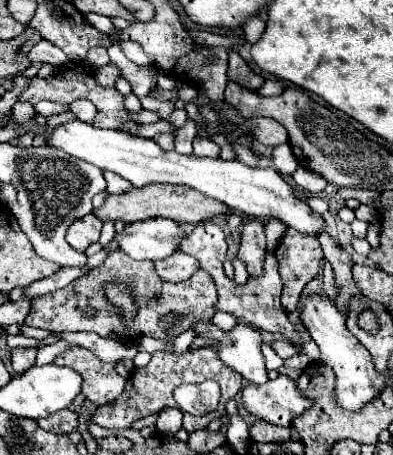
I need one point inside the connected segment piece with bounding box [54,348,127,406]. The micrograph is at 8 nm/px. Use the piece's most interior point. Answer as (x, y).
(100, 383)

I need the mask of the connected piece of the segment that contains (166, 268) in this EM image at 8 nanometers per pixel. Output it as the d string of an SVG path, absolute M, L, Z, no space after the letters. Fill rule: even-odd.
M176 252L170 258L156 262L158 276L168 282L188 280L198 268L200 268L200 264L196 262L196 258L192 258L190 254L184 254L184 252Z

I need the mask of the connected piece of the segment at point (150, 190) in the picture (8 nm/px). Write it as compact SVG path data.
M148 184L146 188L132 188L126 194L114 196L110 194L104 202L102 208L94 210L94 216L100 218L102 222L106 220L122 220L124 224L132 224L132 222L140 222L140 220L148 220L148 218L170 218L176 222L186 222L186 224L200 224L206 222L218 214L228 212L228 208L224 204L220 204L218 200L212 200L188 186L170 186L170 184Z

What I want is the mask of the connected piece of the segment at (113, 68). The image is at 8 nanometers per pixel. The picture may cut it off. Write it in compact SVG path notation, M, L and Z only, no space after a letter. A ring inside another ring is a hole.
M110 62L110 64L102 66L102 68L98 68L98 70L94 72L94 78L96 78L96 82L102 84L102 86L114 86L116 80L120 78L120 68L118 68L114 62Z

